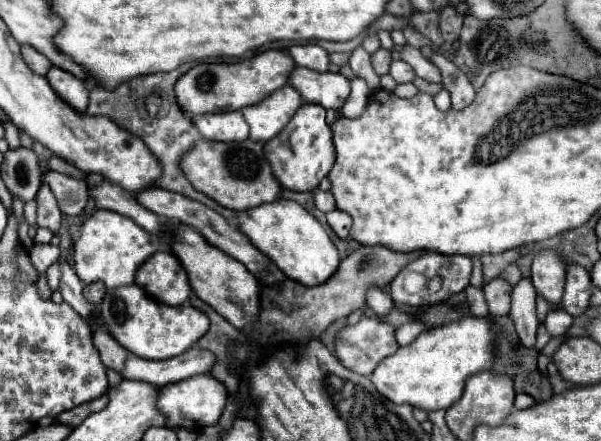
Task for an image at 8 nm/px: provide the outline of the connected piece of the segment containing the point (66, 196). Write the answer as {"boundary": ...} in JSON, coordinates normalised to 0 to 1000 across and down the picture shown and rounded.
{"boundary":[[[75,390],[68,399],[68,413],[78,417],[85,426],[85,435],[92,440],[101,481],[125,490],[135,485],[141,463],[145,463],[145,431],[141,417],[128,413],[125,404],[115,404],[108,395],[98,390]]]}

